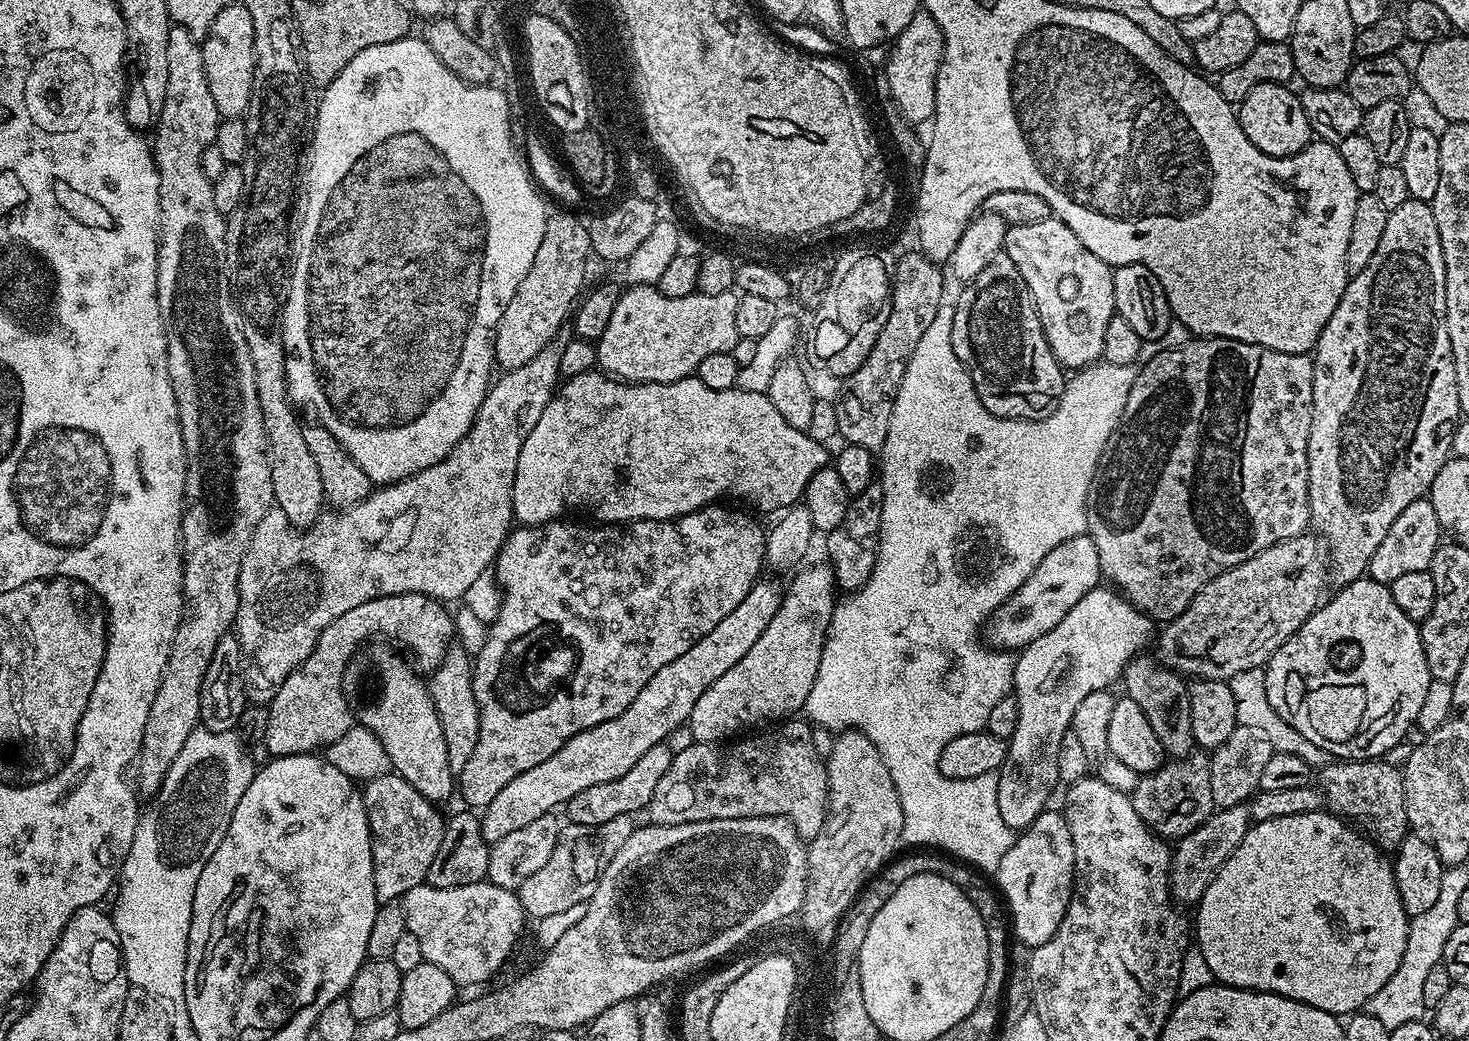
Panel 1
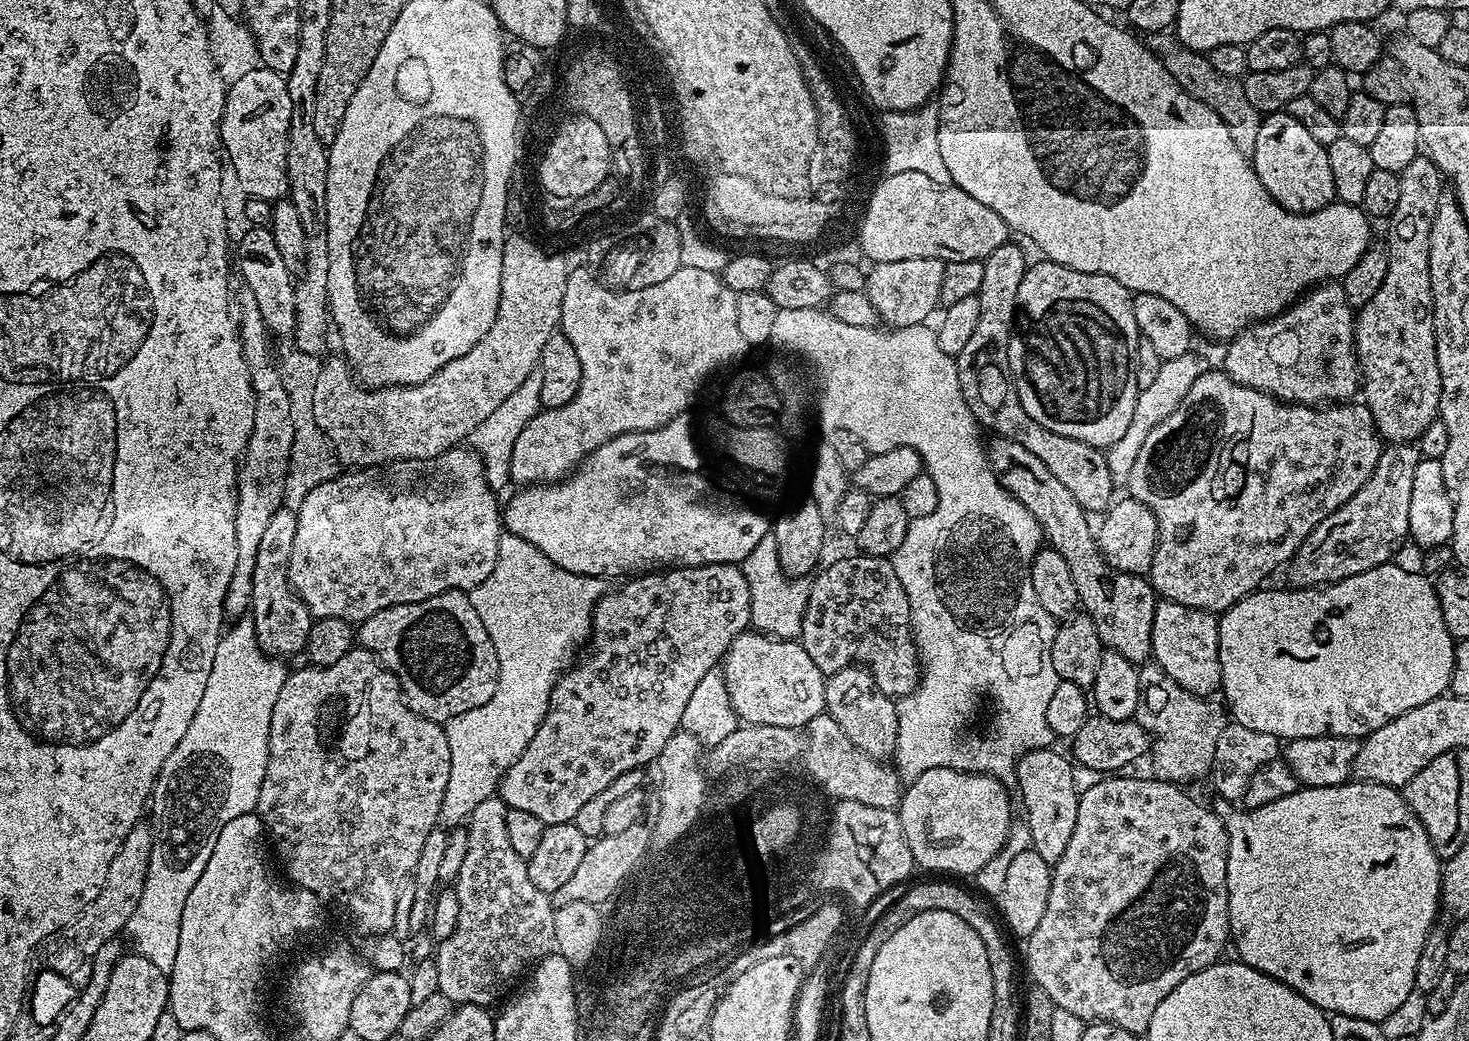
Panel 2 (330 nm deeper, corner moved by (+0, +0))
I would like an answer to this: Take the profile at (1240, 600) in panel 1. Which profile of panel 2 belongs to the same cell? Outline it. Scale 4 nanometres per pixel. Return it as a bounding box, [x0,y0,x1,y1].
[1286,443,1421,588]

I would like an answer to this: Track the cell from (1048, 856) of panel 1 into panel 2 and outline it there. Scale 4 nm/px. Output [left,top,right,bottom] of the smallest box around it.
[1015,748,1080,866]

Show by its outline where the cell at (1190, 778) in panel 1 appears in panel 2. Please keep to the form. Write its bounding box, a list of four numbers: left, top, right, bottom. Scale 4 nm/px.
[1134,662,1230,786]

